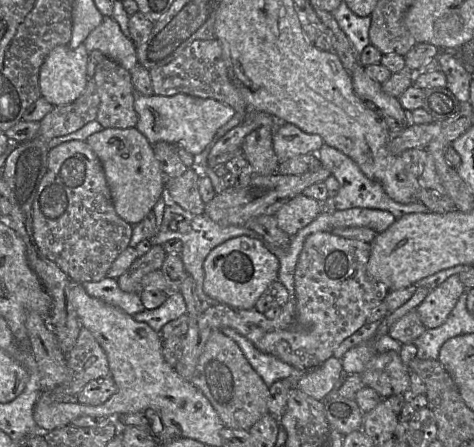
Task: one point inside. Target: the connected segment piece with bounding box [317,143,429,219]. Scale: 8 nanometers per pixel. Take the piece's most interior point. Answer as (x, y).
(356, 190)

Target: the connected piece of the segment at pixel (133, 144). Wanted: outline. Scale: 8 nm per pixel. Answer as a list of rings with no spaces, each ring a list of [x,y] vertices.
[[[104,128],[86,141],[100,160],[116,213],[127,223],[140,223],[153,209],[165,187],[165,176],[152,144],[136,128]]]

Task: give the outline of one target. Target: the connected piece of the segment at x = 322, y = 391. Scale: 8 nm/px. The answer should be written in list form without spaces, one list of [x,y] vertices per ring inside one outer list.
[[[335,355],[318,367],[303,372],[297,389],[318,401],[323,401],[344,377],[341,360]]]

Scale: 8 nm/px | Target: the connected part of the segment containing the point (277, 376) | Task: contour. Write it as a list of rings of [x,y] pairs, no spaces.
[[[223,328],[221,332],[236,342],[249,364],[268,387],[276,381],[287,379],[295,371],[293,366],[258,350],[252,342],[235,330]]]

